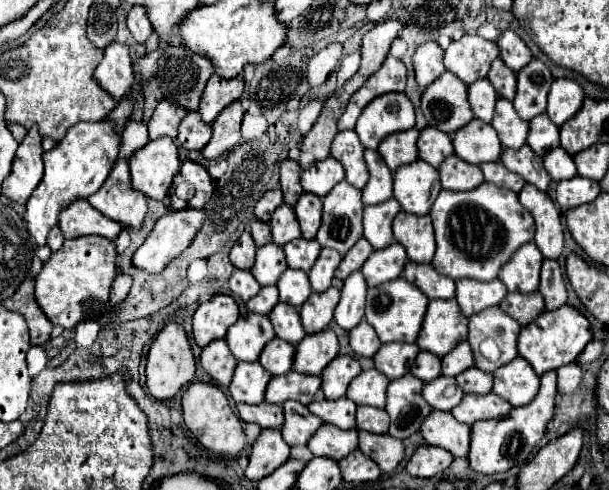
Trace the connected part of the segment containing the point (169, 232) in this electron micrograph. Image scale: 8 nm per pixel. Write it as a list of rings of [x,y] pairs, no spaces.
[[[183,209],[183,211],[167,211],[153,227],[153,231],[147,235],[143,245],[135,251],[133,263],[149,273],[161,273],[165,265],[169,265],[175,257],[179,257],[195,239],[197,231],[201,229],[205,221],[205,211],[197,209]]]

